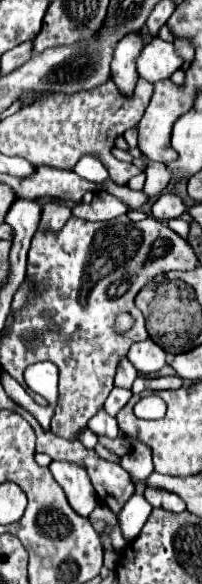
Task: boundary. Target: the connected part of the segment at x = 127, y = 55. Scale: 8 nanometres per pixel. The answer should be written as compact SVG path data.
M139 30L129 32L129 36L119 40L115 48L113 62L111 62L111 78L115 80L119 90L125 94L133 92L133 86L139 78L137 76L137 52L141 52L141 48L143 48L143 40L141 40Z

